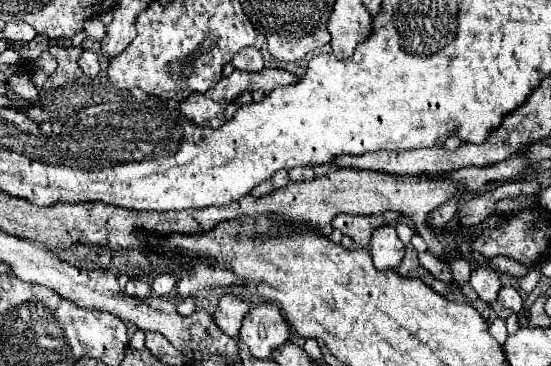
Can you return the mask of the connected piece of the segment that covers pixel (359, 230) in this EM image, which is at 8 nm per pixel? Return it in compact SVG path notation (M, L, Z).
M386 212L386 214L378 214L378 216L350 216L350 214L338 214L332 220L332 226L342 230L342 234L348 234L358 246L366 246L370 244L370 236L376 228L384 226L384 224L396 224L402 218L402 214L398 212Z

